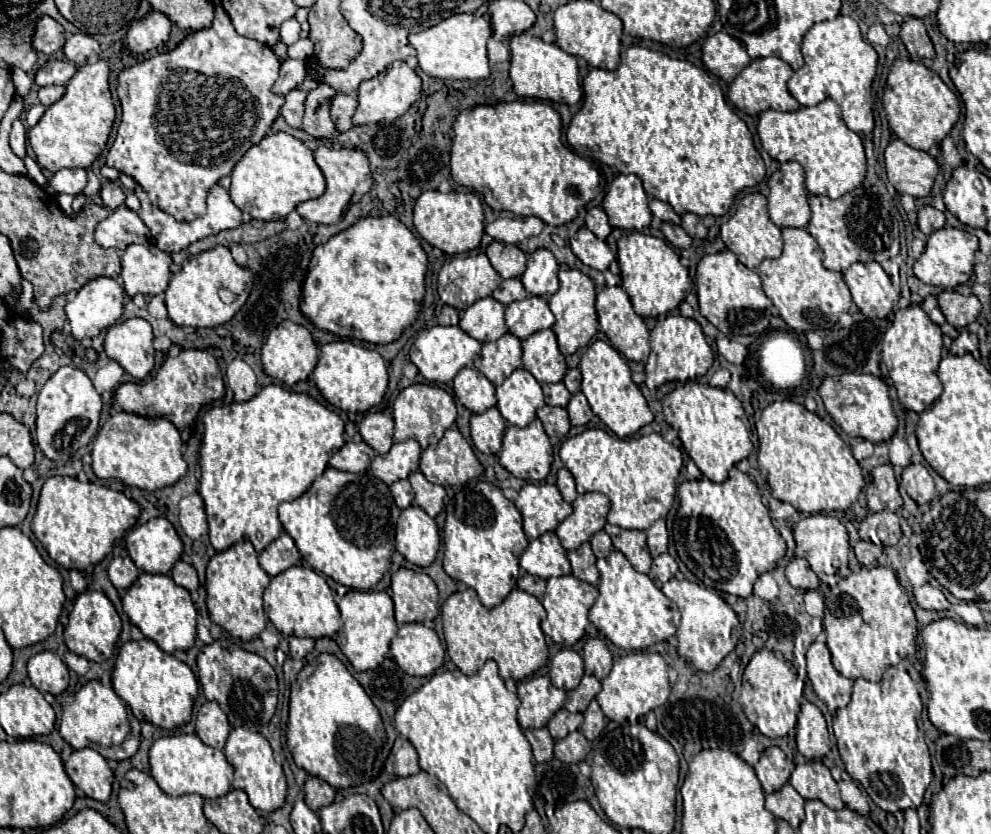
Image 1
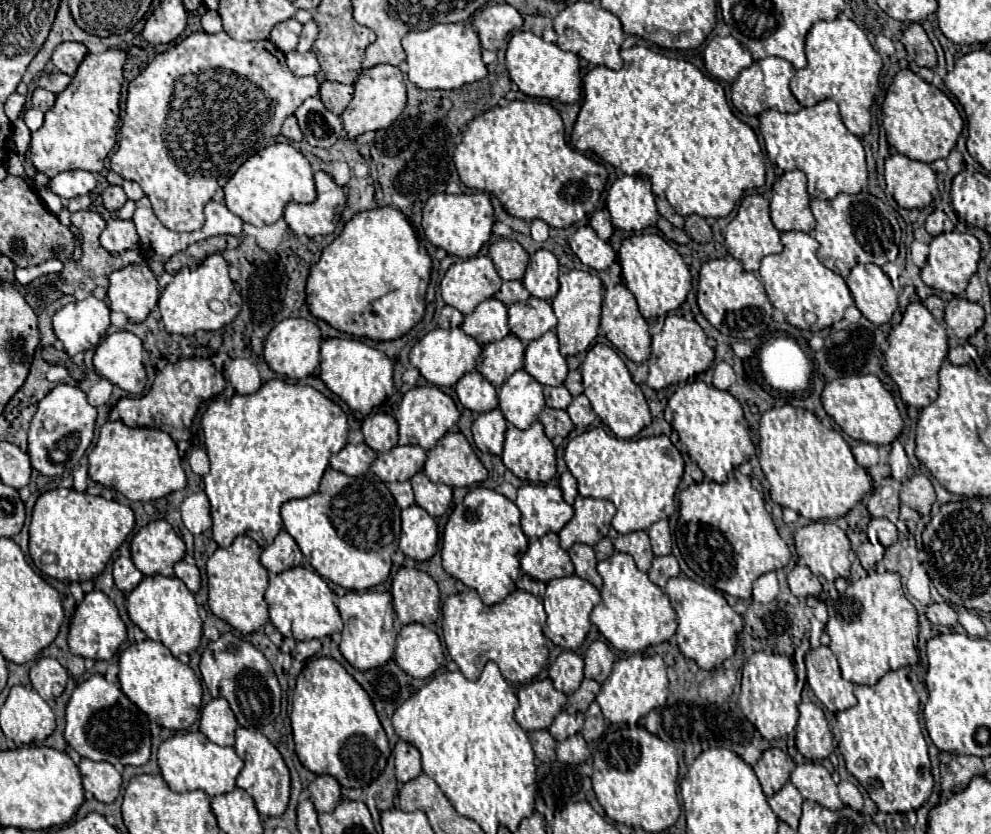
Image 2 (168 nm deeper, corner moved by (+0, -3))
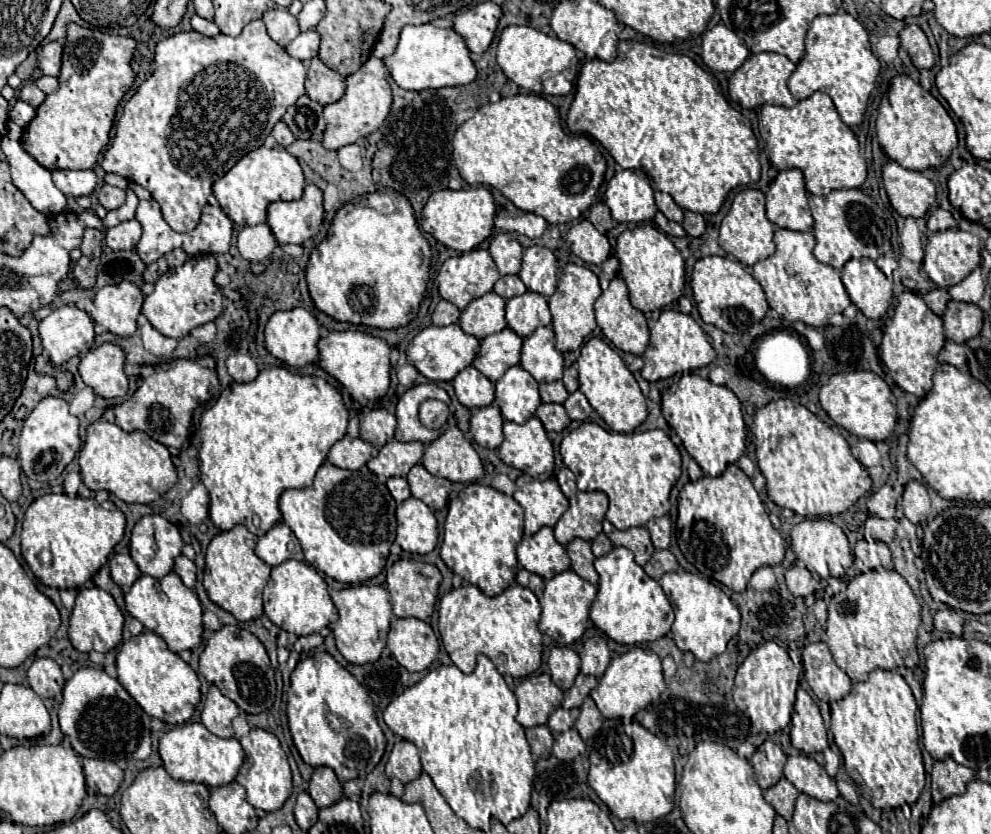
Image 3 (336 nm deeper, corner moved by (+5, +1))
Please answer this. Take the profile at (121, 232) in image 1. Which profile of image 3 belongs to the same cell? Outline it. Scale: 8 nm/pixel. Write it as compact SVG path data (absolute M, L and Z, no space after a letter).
M135 219L123 221L115 227L109 227L105 231L105 241L113 251L123 251L123 249L135 249L137 239L141 237L141 225Z

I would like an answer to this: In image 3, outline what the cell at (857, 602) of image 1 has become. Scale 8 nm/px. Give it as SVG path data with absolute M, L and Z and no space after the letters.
M873 569L867 573L859 573L851 579L845 591L837 593L829 601L829 617L827 617L827 645L833 653L833 659L841 671L849 675L851 681L865 681L875 669L895 669L899 665L915 667L919 663L915 639L917 627L921 623L921 605L913 595L907 581L889 569Z

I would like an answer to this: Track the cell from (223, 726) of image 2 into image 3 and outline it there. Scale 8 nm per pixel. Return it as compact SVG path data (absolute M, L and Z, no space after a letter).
M215 685L209 689L207 699L205 699L205 707L201 713L201 723L217 737L221 739L229 739L235 735L231 721L239 715L239 707L227 699Z

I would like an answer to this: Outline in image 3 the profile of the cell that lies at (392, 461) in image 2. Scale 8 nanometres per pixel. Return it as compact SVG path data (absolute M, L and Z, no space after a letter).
M389 441L383 445L379 455L367 463L367 467L375 475L385 477L407 477L413 465L417 465L423 457L423 445L417 441Z

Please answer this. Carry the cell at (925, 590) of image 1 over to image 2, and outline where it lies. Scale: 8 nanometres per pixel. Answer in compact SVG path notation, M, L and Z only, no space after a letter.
M948 603L928 605L926 617L928 617L932 623L936 623L936 625L946 625L946 627L954 627L954 625L958 623L958 615L956 615L956 611L954 611Z

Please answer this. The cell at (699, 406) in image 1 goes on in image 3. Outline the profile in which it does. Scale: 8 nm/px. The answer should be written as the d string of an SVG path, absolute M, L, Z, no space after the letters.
M685 373L677 383L663 391L661 405L665 421L681 437L687 453L697 461L703 473L717 477L745 453L745 421L741 403L731 389L713 385L697 373Z

